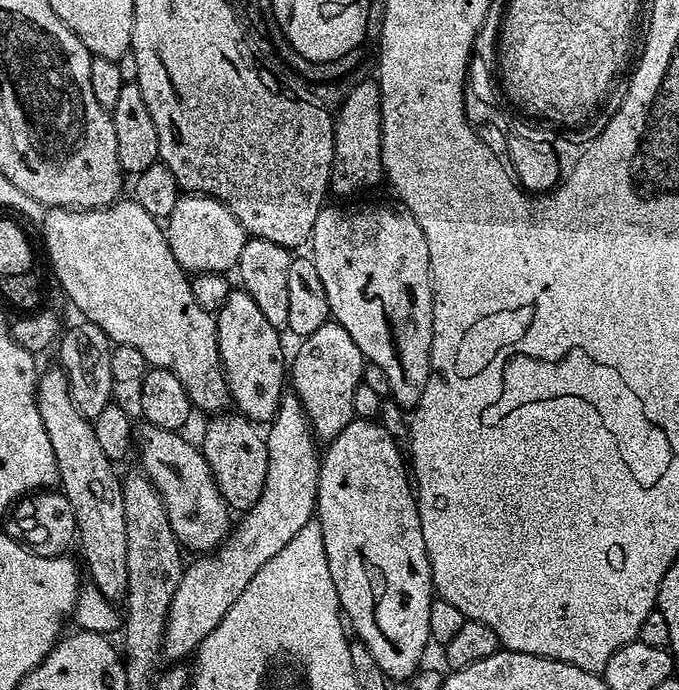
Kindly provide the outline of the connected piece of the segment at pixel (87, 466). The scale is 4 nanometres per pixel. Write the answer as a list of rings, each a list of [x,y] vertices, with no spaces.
[[[53,366],[39,373],[36,382],[36,409],[50,440],[56,459],[59,491],[74,510],[78,548],[92,575],[91,583],[110,601],[123,601],[126,582],[126,518],[122,510],[121,477],[116,477],[113,461],[102,452],[93,425],[74,406],[63,368]]]

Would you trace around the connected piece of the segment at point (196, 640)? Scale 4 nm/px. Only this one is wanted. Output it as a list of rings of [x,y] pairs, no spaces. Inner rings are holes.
[[[284,398],[280,401],[280,408],[276,411],[275,420],[271,421],[267,425],[266,428],[266,443],[268,445],[268,465],[266,466],[266,480],[264,485],[262,486],[262,494],[258,498],[258,502],[254,502],[251,508],[247,509],[243,513],[244,516],[240,521],[235,521],[234,527],[229,531],[228,536],[225,537],[223,543],[214,551],[210,553],[200,554],[195,557],[196,560],[192,565],[185,567],[183,571],[180,573],[180,581],[178,582],[178,586],[174,590],[174,598],[170,602],[170,606],[168,607],[168,618],[164,621],[164,643],[162,645],[162,656],[163,659],[168,662],[180,662],[185,658],[183,656],[191,657],[193,655],[194,649],[204,639],[206,638],[206,634],[210,634],[210,630],[214,630],[217,626],[218,622],[222,620],[222,618],[229,612],[230,606],[237,601],[238,595],[242,594],[242,590],[246,588],[246,586],[250,582],[250,578],[254,576],[254,574],[266,564],[274,556],[274,554],[278,554],[278,550],[282,548],[282,546],[286,546],[286,542],[290,542],[290,538],[294,538],[294,534],[298,532],[302,528],[302,526],[308,524],[314,516],[316,511],[316,491],[318,490],[318,484],[320,482],[320,462],[321,457],[316,456],[316,447],[318,447],[317,441],[314,439],[314,433],[308,423],[308,417],[305,416],[303,408],[300,407],[299,403],[295,399],[292,398]]]

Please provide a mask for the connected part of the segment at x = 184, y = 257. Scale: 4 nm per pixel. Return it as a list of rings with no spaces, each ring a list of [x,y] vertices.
[[[181,195],[166,217],[169,252],[189,274],[224,274],[227,268],[228,271],[235,269],[245,239],[244,227],[230,214],[223,201],[212,196]]]

